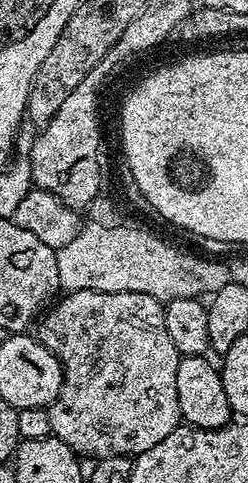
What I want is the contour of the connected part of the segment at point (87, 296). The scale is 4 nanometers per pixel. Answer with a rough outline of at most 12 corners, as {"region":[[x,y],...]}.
{"region":[[77,290],[42,314],[51,436],[134,459],[180,425],[164,302]]}

